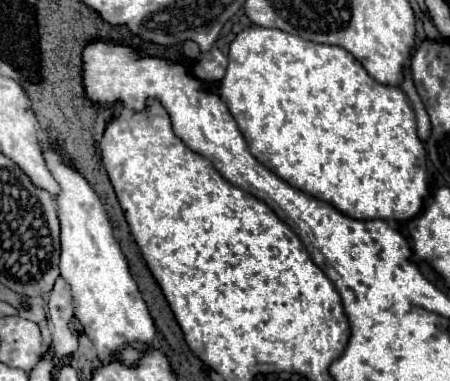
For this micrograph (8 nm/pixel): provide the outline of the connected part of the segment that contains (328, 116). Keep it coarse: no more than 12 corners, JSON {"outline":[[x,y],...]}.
{"outline":[[250,26],[254,158],[358,220],[428,194],[414,110],[348,50]]}

